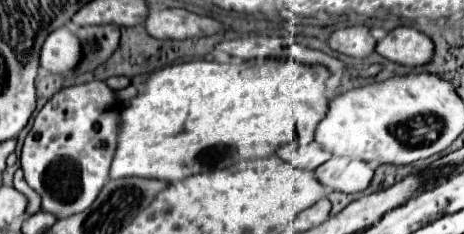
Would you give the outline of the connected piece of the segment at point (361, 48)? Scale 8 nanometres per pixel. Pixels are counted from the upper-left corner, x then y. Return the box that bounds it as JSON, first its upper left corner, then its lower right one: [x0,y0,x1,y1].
[326,25,376,57]

